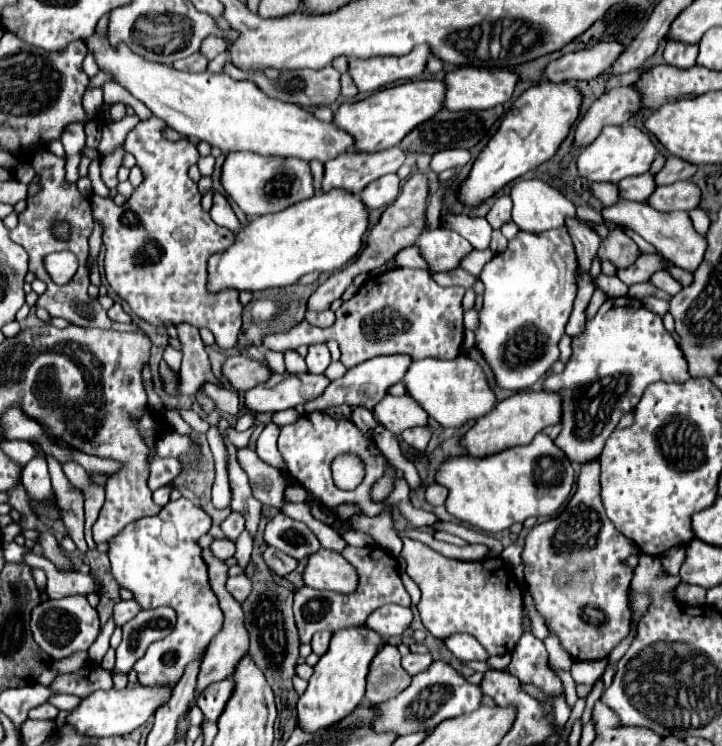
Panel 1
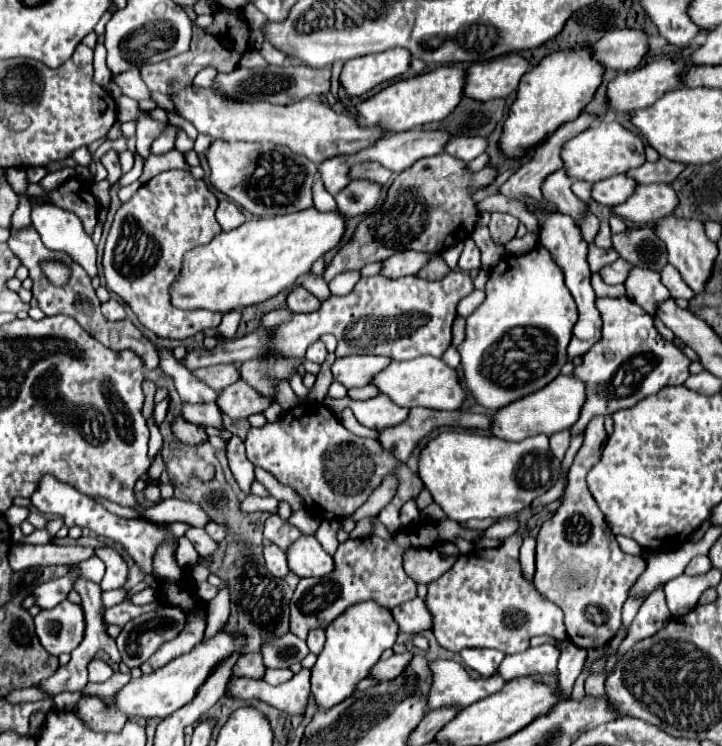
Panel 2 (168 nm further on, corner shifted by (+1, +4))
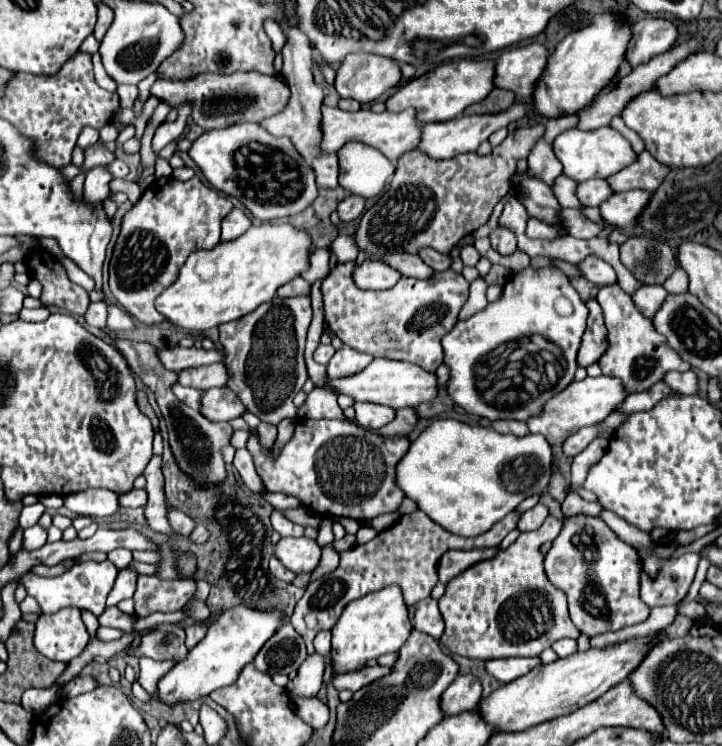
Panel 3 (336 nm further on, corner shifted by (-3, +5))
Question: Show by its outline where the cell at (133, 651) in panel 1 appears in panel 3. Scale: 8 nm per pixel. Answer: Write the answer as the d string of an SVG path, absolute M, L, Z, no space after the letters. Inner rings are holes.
M176 623L158 625L152 633L142 637L136 657L150 657L154 661L174 661L180 663L186 659L188 649L184 645L184 629Z

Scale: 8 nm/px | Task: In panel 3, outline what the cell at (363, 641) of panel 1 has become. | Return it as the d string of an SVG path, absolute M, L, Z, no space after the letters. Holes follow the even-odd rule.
M398 585L384 587L380 591L368 593L358 601L352 601L332 629L330 655L334 661L334 673L362 669L366 661L378 659L388 651L398 651L410 637L410 631L412 631L412 623L408 617L408 607L404 603L402 589L398 589Z

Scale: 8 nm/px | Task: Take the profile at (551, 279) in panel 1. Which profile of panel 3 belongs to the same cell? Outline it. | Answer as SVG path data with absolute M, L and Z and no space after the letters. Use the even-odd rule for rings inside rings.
M532 267L524 269L520 275L512 275L504 285L504 293L498 301L488 303L484 311L474 313L466 321L458 321L450 333L442 339L444 349L444 363L450 369L448 379L448 395L450 399L466 409L472 415L486 417L490 421L498 419L518 419L528 421L530 417L542 413L546 401L566 389L578 367L576 353L580 347L580 339L586 329L588 307L580 299L578 291L570 285L568 277L560 269L540 269L534 271ZM540 335L546 341L556 343L562 349L564 357L564 371L562 377L556 381L556 391L540 391L538 383L532 383L516 373L516 383L510 381L508 391L486 391L486 375L490 385L490 353L510 341L520 341L522 337Z

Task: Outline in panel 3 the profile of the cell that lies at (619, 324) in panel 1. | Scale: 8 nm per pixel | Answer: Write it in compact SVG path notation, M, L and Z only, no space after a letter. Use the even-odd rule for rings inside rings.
M618 285L600 287L596 301L602 307L604 323L608 329L608 349L598 361L604 375L614 375L622 379L628 393L638 393L650 389L654 383L662 381L664 373L668 371L688 371L690 365L680 359L680 355L666 345L666 337L654 331L650 319L642 317L638 309L634 309L634 303L626 291L622 291Z

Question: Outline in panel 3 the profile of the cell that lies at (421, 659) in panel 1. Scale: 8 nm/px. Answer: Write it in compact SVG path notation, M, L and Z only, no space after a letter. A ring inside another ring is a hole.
M380 665L364 667L364 669L358 669L358 671L354 671L354 673L340 673L340 675L336 675L336 677L332 679L332 685L334 685L336 691L348 689L348 691L356 693L356 691L362 689L364 685L368 685L368 683L372 683L372 681L376 681L376 679L380 679L380 677L384 677L384 675L388 675L388 673L390 673L390 667L380 667Z

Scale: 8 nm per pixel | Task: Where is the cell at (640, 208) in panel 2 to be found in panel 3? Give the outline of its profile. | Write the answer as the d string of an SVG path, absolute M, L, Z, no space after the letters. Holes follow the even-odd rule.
M626 191L614 193L600 205L600 215L612 227L628 227L646 207L652 193L648 191Z

